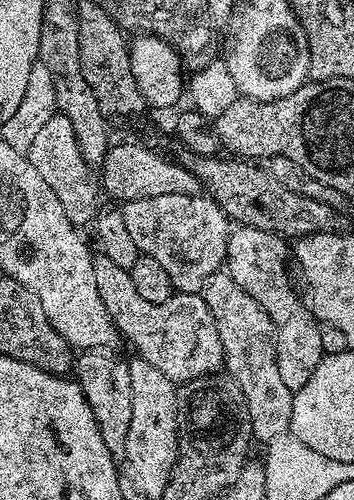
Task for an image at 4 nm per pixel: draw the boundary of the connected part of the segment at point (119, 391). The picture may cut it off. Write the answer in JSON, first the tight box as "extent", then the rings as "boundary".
{"extent":[73,348,133,458],"boundary":[[[84,348],[78,353],[73,364],[74,379],[79,381],[81,390],[97,418],[101,438],[109,446],[109,454],[122,458],[125,454],[125,438],[129,438],[129,422],[133,418],[133,389],[129,383],[129,363],[118,356],[115,348]]]}

